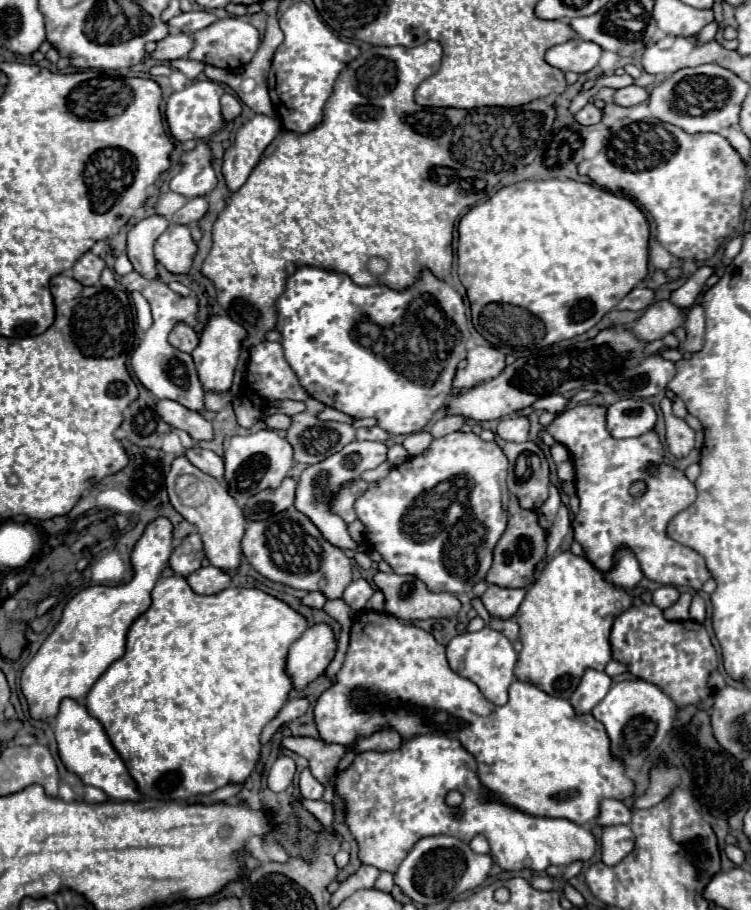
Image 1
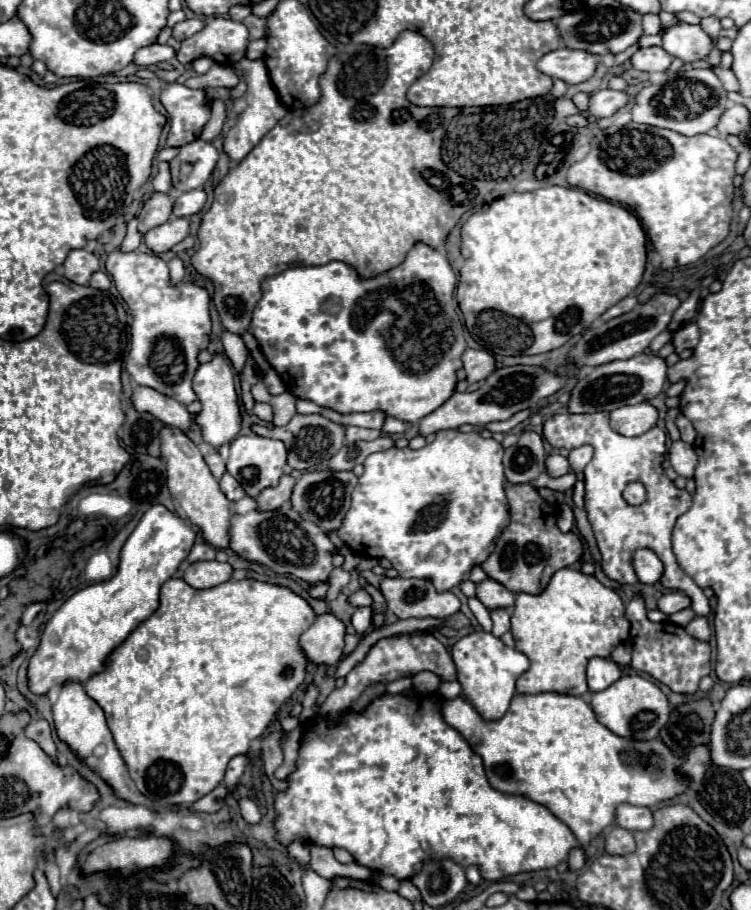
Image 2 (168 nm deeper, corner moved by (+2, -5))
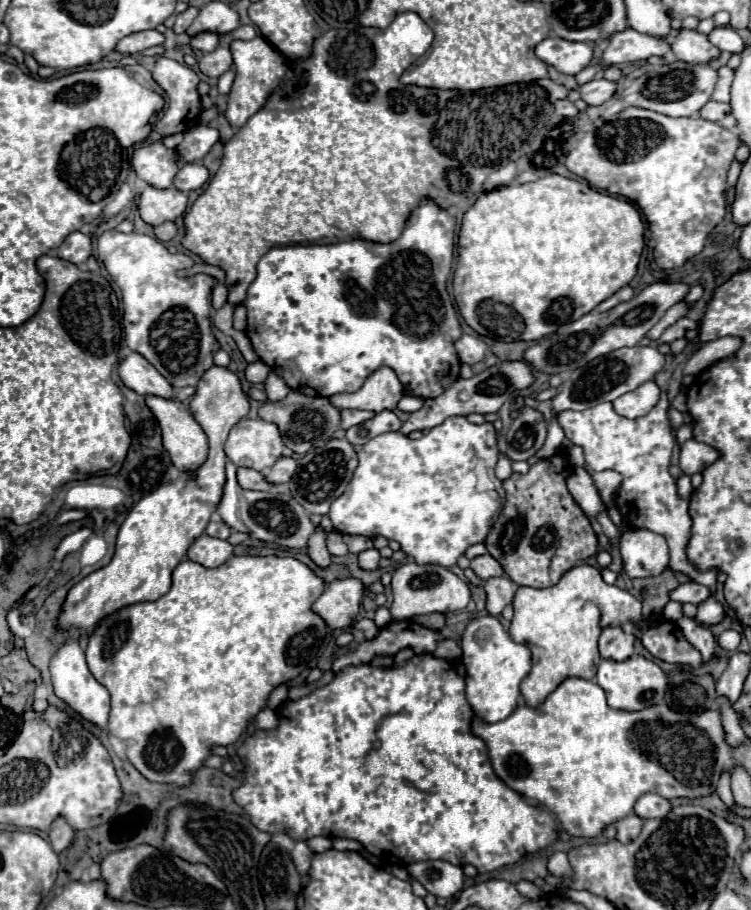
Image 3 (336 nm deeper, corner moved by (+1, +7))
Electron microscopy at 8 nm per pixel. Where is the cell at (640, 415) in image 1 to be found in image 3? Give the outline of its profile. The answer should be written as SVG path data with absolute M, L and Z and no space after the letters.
M646 381L638 389L618 397L612 405L618 415L626 419L638 419L638 417L644 417L658 403L658 399L660 399L658 385L654 381Z

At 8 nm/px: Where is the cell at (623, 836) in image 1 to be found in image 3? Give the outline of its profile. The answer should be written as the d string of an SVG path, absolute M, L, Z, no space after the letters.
M632 813L616 823L616 831L618 831L616 839L622 843L630 843L630 841L634 841L634 837L640 835L640 829L642 829L642 819Z

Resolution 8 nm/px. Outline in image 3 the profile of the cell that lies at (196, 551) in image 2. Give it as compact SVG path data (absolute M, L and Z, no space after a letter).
M220 521L220 523L208 523L206 527L206 535L210 537L218 537L218 539L228 539L230 535L230 529Z

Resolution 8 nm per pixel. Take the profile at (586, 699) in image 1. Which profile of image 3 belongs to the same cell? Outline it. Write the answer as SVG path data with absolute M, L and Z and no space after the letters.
M606 627L598 639L598 651L602 659L626 661L634 653L634 635L622 627Z

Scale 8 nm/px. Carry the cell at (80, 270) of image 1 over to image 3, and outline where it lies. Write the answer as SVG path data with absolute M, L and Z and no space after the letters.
M76 231L76 233L70 233L64 243L58 247L58 257L60 259L66 259L74 265L82 265L88 261L88 257L92 255L92 241L88 235Z

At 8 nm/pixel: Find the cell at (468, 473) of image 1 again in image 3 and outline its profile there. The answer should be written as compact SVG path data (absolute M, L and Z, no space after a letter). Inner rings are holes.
M448 417L444 423L440 423L438 427L430 429L426 435L422 435L420 439L410 439L408 435L404 433L382 433L374 439L370 439L362 451L358 453L358 467L354 471L354 477L350 481L350 485L346 487L344 495L338 497L332 507L330 507L330 521L334 525L334 529L338 533L348 533L348 535L362 535L362 537L386 537L388 541L398 541L400 543L400 549L406 553L406 557L414 559L418 565L442 565L446 569L450 569L452 565L458 563L458 559L466 553L466 549L470 545L476 545L476 543L484 543L492 523L494 523L494 517L498 517L500 509L502 509L502 501L504 501L504 487L502 487L502 481L494 475L494 467L496 467L496 461L498 461L498 445L496 445L496 429L492 423L482 423L482 425L474 425L470 423L466 417ZM486 481L492 481L494 489L488 489L486 487Z

